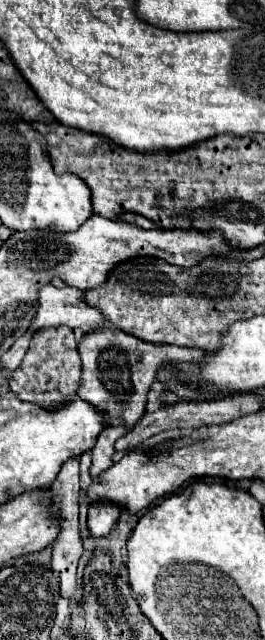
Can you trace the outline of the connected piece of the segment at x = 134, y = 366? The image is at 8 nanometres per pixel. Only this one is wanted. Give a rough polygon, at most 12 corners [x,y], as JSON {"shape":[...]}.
{"shape":[[105,328],[79,344],[79,398],[101,414],[91,476],[145,414],[163,362],[205,352],[157,346]]}

